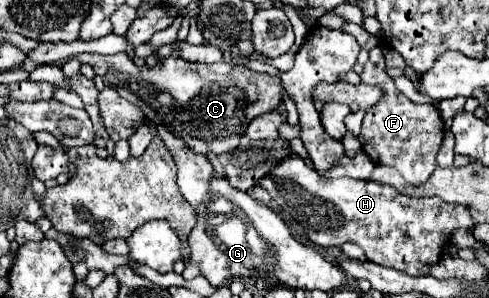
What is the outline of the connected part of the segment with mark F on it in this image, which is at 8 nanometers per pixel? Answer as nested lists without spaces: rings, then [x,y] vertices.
[[[373,47],[369,51],[369,61],[363,65],[361,83],[375,85],[385,91],[381,103],[371,107],[363,119],[363,129],[359,135],[363,151],[377,163],[377,165],[393,165],[401,175],[413,183],[423,185],[431,173],[437,167],[435,155],[443,141],[443,119],[439,115],[439,109],[431,103],[417,105],[409,101],[393,83],[393,79],[385,73],[385,61],[383,61],[383,49]]]

